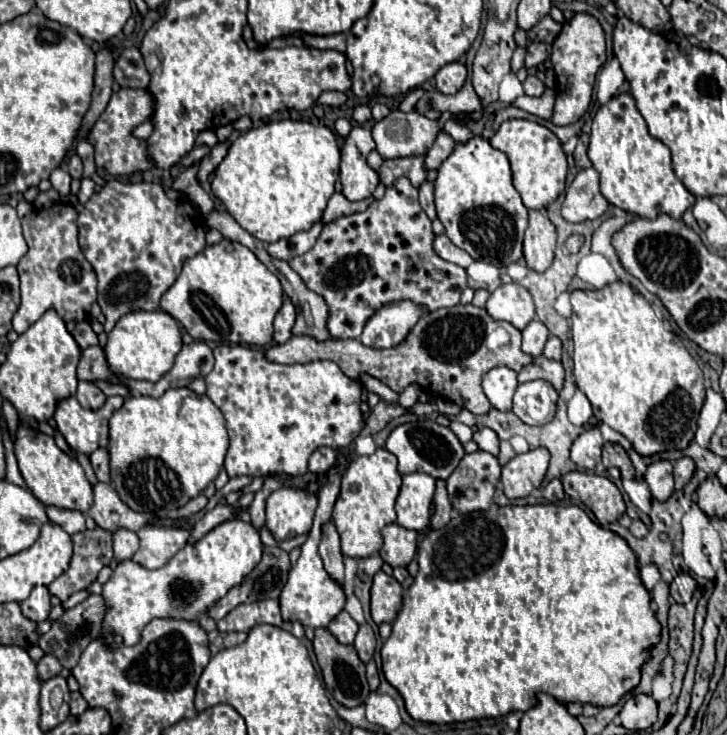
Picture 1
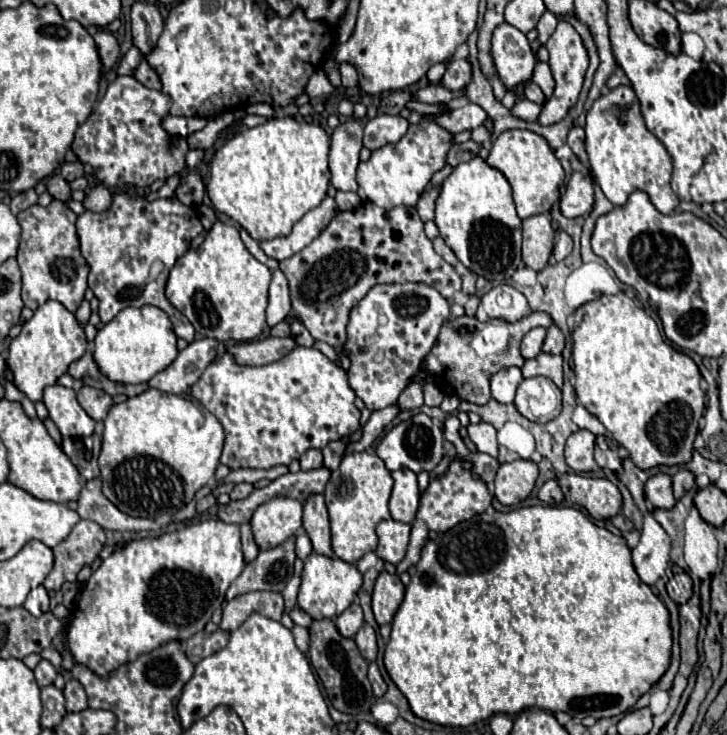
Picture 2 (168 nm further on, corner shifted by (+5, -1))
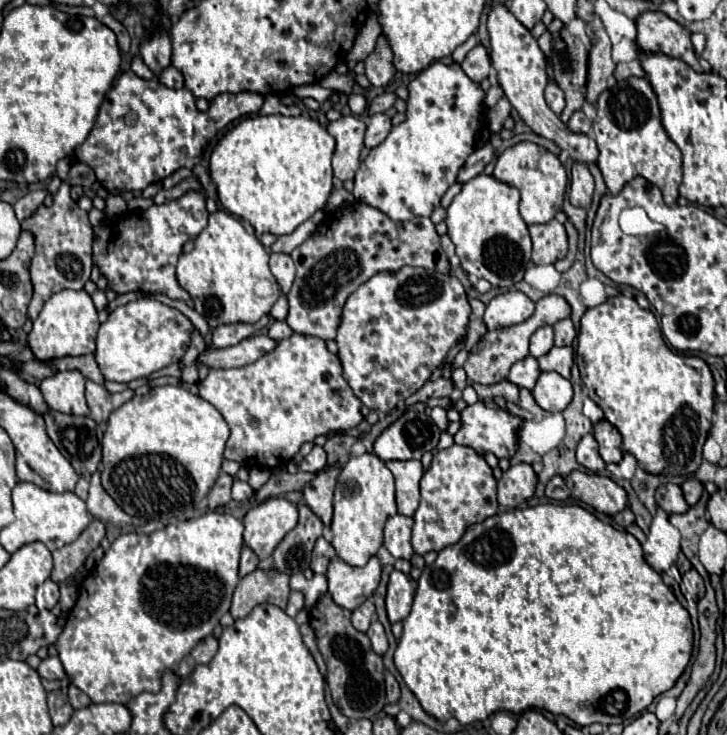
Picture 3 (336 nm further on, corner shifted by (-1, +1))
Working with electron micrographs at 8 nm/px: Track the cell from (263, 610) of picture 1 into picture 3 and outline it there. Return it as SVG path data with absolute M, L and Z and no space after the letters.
M255 569L243 577L233 593L231 615L233 619L243 619L253 607L261 603L271 603L279 609L287 607L289 597L289 575L279 571L261 571Z

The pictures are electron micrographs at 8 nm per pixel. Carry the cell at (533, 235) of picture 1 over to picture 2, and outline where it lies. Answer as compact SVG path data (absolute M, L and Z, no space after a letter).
M535 215L523 221L523 261L527 267L541 271L553 251L555 229L547 215Z

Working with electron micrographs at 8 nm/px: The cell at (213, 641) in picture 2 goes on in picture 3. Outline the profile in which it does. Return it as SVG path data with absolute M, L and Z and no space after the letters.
M209 635L207 639L203 639L195 649L193 649L193 657L195 657L195 663L207 663L211 661L211 657L217 653L217 639L213 635Z

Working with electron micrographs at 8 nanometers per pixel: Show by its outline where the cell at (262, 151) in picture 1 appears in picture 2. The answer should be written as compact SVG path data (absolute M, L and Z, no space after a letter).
M293 117L269 119L263 125L235 133L213 153L211 177L207 183L207 193L213 207L219 213L229 215L237 221L255 241L275 239L289 235L293 225L313 207L317 207L327 197L329 187L329 135L323 127L311 123L297 123Z

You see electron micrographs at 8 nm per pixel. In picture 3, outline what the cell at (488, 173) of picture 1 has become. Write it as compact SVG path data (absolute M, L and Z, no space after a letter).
M479 173L463 183L447 207L445 217L449 237L457 247L461 267L475 277L487 279L493 287L511 287L523 279L523 269L531 261L531 237L527 223L519 215L519 191L493 175Z

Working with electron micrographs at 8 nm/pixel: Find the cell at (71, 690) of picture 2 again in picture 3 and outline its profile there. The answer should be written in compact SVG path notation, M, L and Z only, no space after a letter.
M69 685L69 701L71 701L73 709L83 709L83 707L91 705L91 699L75 685Z

